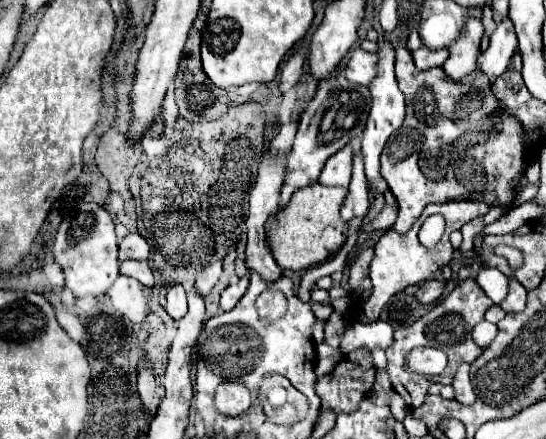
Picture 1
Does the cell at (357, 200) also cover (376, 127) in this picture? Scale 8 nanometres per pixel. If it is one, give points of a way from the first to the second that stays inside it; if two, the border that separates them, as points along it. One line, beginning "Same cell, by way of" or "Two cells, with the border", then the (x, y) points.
Two cells, with the border (361, 153), (364, 160), (365, 176), (370, 191)

